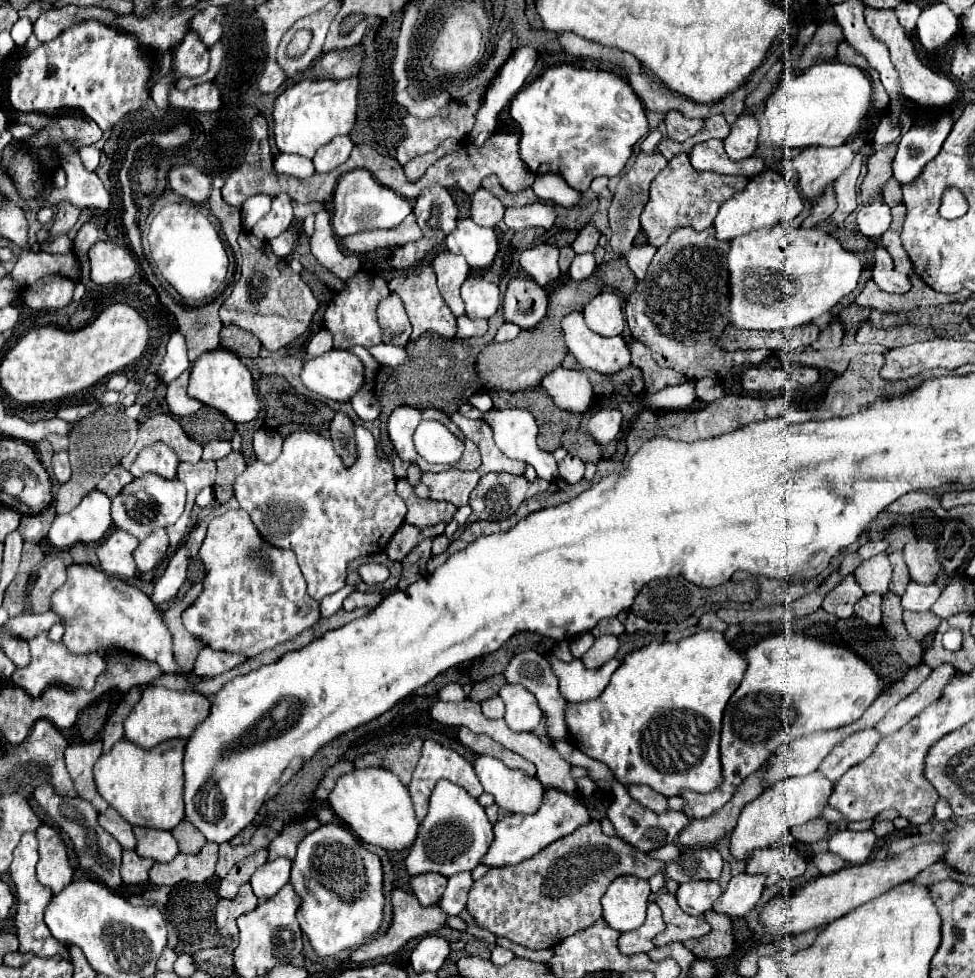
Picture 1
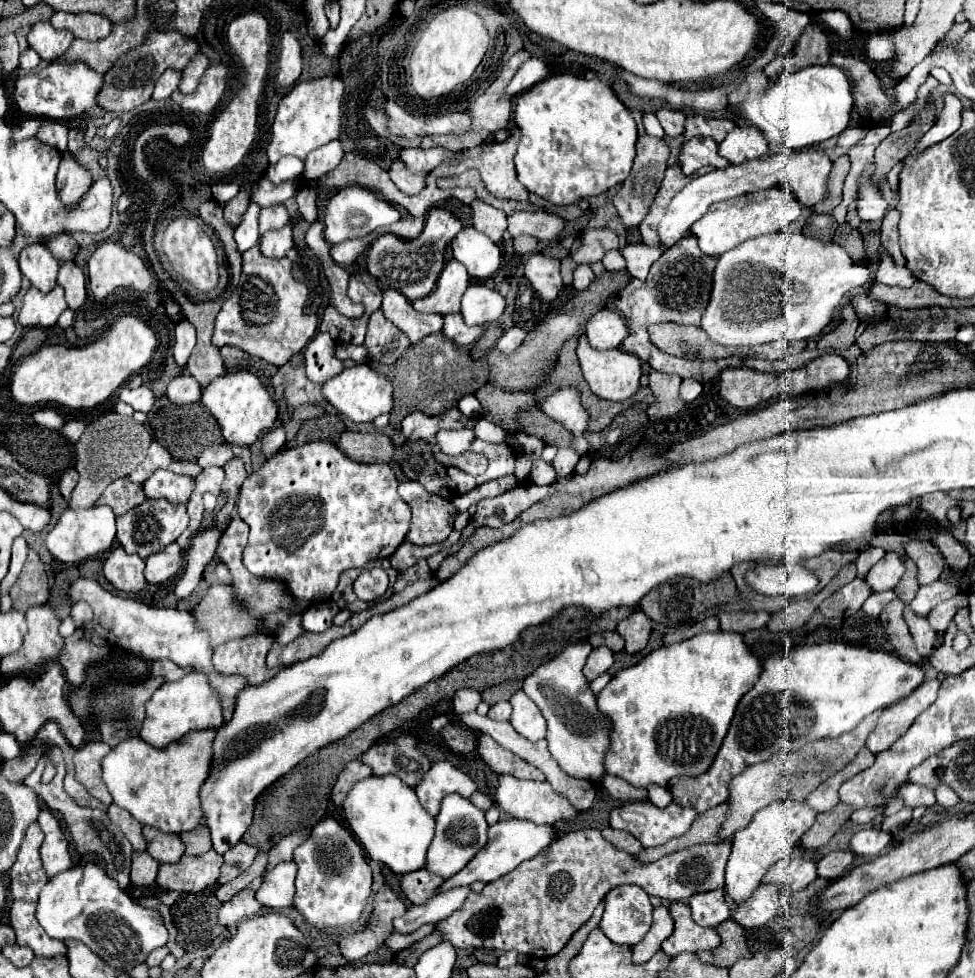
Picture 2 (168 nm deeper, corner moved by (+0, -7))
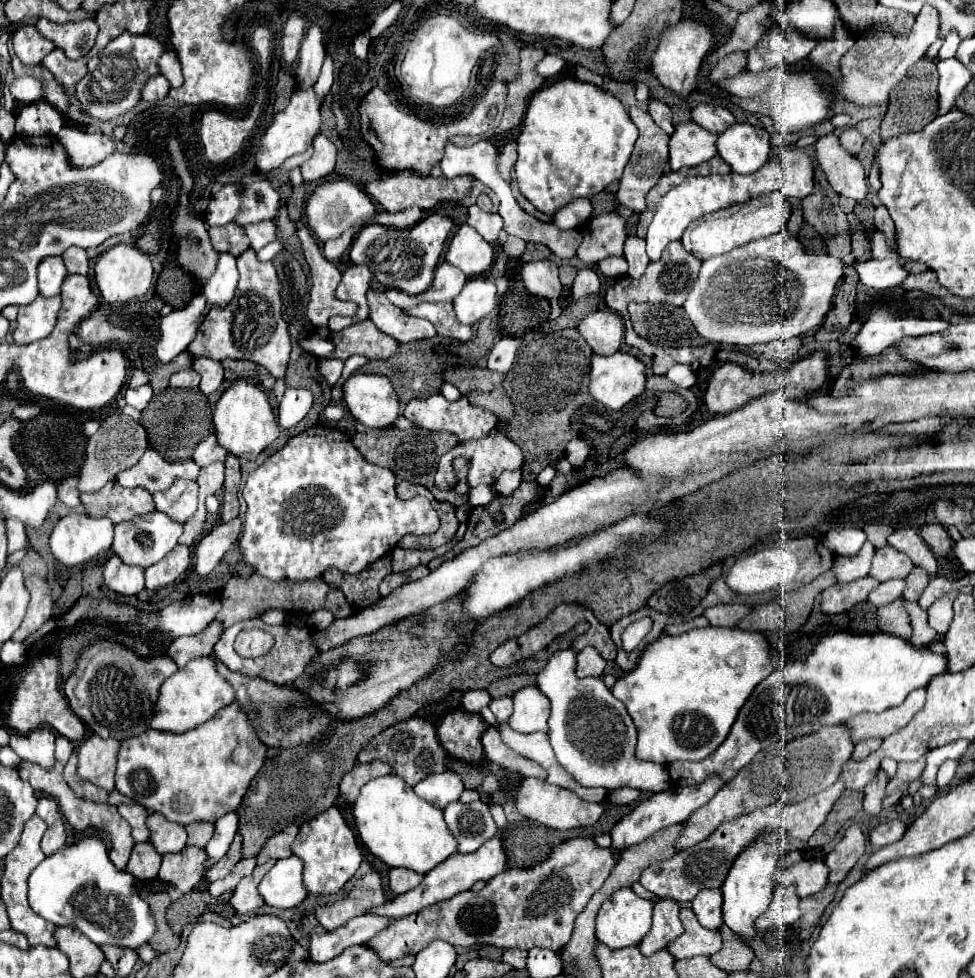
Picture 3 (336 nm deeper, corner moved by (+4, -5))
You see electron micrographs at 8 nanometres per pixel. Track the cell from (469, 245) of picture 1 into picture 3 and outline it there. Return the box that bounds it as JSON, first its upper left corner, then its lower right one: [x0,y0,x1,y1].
[445,224,493,278]

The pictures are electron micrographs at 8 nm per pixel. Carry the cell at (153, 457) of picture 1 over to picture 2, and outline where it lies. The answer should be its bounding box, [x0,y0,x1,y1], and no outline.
[143,470,193,504]

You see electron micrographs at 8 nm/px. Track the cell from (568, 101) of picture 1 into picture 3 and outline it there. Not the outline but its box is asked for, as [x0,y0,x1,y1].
[515,78,637,218]

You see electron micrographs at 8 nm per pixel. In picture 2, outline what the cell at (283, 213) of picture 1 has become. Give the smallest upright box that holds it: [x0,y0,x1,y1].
[259,204,289,232]

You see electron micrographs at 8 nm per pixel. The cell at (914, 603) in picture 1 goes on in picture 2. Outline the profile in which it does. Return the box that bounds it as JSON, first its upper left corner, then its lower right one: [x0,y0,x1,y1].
[909,580,959,616]

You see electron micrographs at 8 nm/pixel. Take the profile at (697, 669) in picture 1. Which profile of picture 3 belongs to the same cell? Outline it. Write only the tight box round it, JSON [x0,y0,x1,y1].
[613,626,773,764]

